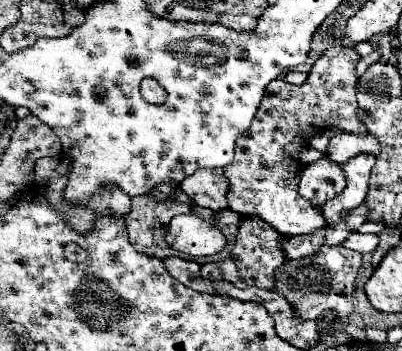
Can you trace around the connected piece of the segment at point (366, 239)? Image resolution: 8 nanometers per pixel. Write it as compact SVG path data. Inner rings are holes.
M356 232L356 234L352 234L352 236L344 242L344 246L350 248L350 250L368 254L368 252L374 252L374 250L376 250L378 242L380 242L378 234L360 234L360 232Z

